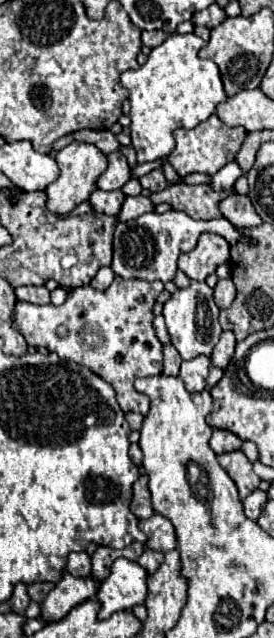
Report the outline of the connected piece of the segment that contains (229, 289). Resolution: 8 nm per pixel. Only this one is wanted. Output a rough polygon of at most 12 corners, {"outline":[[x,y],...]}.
{"outline":[[219,279],[213,297],[219,309],[227,309],[235,299],[231,279]]}

